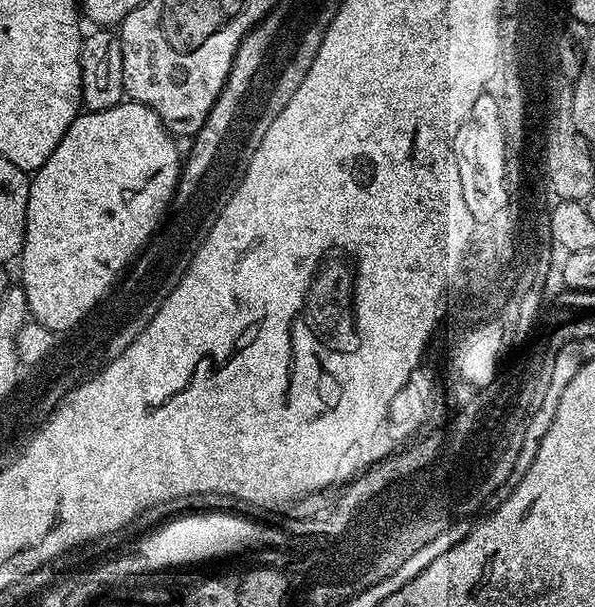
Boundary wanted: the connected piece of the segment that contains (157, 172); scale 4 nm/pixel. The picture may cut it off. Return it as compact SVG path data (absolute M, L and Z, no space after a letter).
M124 100L121 104L107 111L85 111L78 115L67 127L67 135L51 151L51 159L43 163L43 167L32 174L29 182L29 198L27 199L27 215L25 216L25 242L21 248L19 266L21 265L20 289L27 295L29 316L43 327L60 331L60 329L76 330L86 315L95 308L99 301L114 288L115 282L130 268L131 262L145 249L147 242L158 232L162 224L161 216L170 208L173 194L177 192L177 180L181 178L183 149L180 149L178 138L151 111L151 107L141 105L137 101Z

